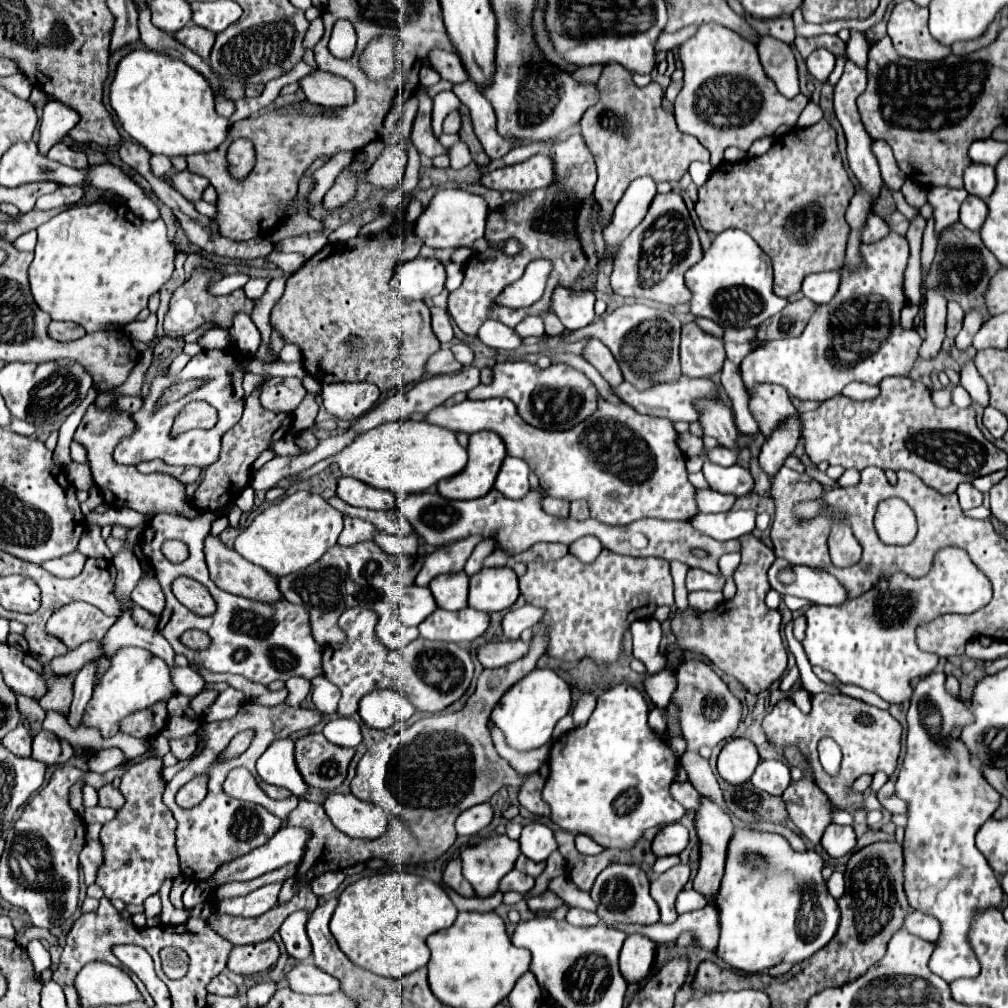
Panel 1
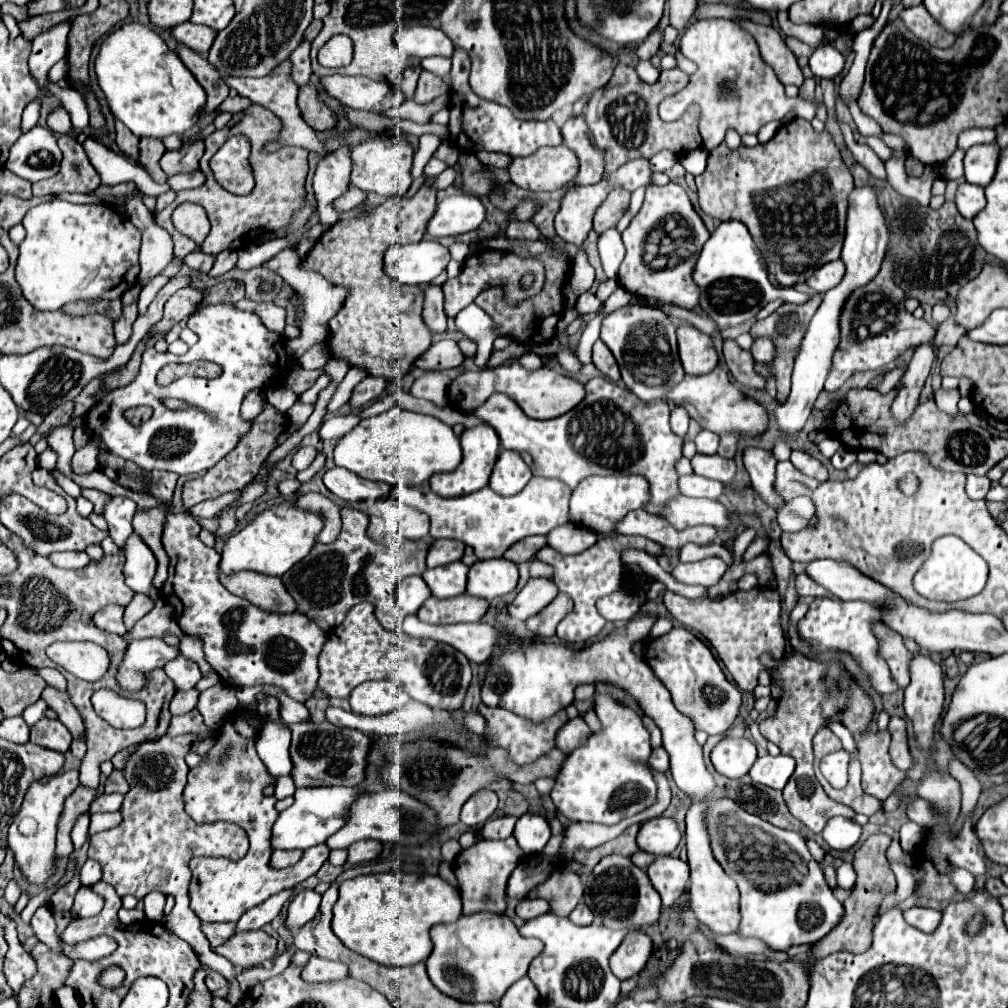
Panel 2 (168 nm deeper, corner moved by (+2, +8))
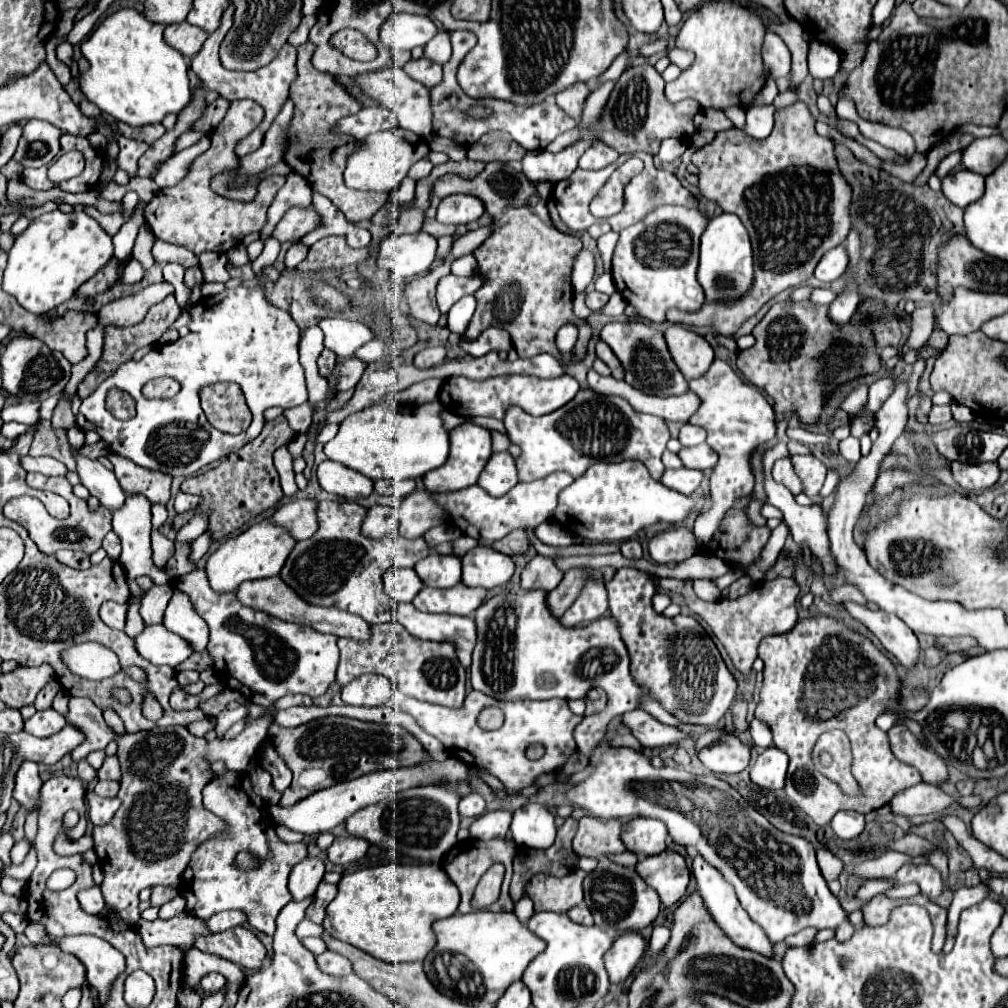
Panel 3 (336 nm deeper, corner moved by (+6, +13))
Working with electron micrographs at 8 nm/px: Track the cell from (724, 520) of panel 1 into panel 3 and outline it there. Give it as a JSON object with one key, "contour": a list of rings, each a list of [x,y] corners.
{"contour":[[[626,461],[598,463],[588,467],[582,477],[574,479],[574,483],[560,493],[552,519],[582,539],[620,543],[622,539],[630,539],[636,531],[656,523],[680,525],[692,511],[692,497],[686,497],[674,489],[668,489],[660,481],[654,481],[642,463]]]}

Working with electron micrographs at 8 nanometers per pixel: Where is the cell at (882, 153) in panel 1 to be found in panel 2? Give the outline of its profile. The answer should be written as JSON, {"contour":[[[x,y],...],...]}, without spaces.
{"contour":[[[856,102],[850,104],[850,114],[852,114],[852,118],[854,118],[856,126],[858,126],[858,132],[862,136],[880,136],[882,134],[882,128],[878,124],[874,124],[874,120],[870,116],[862,114]]]}

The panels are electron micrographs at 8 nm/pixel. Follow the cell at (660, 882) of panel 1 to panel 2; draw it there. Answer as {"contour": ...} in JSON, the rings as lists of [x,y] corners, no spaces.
{"contour":[[[658,856],[646,868],[652,886],[662,896],[662,904],[670,908],[686,890],[688,884],[688,864],[674,856]]]}

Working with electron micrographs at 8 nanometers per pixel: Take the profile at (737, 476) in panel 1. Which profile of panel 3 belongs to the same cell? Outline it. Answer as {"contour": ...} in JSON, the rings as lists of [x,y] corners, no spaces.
{"contour":[[[702,443],[698,447],[684,447],[678,453],[678,457],[682,459],[684,467],[688,467],[688,469],[700,469],[700,471],[712,469],[718,463],[718,455],[706,443]]]}

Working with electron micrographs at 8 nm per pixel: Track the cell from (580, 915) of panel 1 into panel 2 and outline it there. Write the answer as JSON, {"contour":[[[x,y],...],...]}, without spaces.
{"contour":[[[580,902],[574,910],[572,910],[572,914],[568,916],[574,924],[578,924],[578,926],[588,926],[590,922],[592,922],[592,912],[590,912],[590,908],[584,904],[584,902]]]}

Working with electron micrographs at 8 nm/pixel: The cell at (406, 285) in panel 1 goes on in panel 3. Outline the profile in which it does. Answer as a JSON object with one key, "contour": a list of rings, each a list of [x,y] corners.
{"contour":[[[424,231],[412,235],[392,233],[380,243],[376,265],[398,277],[410,279],[430,269],[436,257],[436,239]]]}

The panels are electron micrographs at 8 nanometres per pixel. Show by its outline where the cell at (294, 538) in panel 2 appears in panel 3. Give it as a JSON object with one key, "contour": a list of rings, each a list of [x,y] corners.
{"contour":[[[270,519],[254,523],[248,531],[232,537],[232,539],[226,539],[208,557],[208,563],[206,563],[208,581],[210,581],[212,589],[218,593],[234,593],[242,581],[274,577],[284,567],[294,545],[296,545],[296,539],[286,531],[286,527],[280,527],[280,525],[272,523]]]}

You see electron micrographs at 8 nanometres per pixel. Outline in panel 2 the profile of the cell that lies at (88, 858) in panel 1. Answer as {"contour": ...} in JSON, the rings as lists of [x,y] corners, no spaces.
{"contour":[[[88,860],[88,862],[82,866],[80,878],[82,878],[82,884],[84,884],[84,886],[97,883],[98,880],[102,878],[102,868],[100,864],[94,860]]]}

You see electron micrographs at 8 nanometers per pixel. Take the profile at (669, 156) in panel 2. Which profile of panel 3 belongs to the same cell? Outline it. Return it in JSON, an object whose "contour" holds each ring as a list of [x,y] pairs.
{"contour":[[[664,139],[660,143],[660,149],[658,149],[658,159],[662,163],[672,163],[674,159],[682,157],[686,147],[688,147],[688,143],[682,139]]]}

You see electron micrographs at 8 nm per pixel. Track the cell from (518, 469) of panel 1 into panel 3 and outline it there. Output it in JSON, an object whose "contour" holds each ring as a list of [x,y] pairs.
{"contour":[[[508,451],[492,453],[490,461],[486,463],[484,471],[480,473],[478,485],[486,489],[490,495],[500,497],[508,493],[518,483],[518,469],[516,461]]]}

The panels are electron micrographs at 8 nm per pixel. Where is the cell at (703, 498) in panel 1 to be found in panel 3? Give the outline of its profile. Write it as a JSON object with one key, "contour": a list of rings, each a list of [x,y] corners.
{"contour":[[[666,469],[666,473],[662,475],[662,483],[674,491],[680,491],[684,495],[692,495],[700,483],[702,483],[704,473],[696,471],[696,469]]]}

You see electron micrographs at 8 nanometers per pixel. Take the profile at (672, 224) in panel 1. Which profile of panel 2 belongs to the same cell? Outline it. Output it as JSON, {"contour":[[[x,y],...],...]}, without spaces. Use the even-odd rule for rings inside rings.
{"contour":[[[668,182],[666,186],[646,188],[646,198],[640,212],[622,232],[626,256],[618,270],[620,286],[634,296],[656,298],[660,302],[670,302],[674,306],[694,310],[700,304],[700,288],[692,280],[692,272],[708,238],[710,232],[694,210],[684,188],[674,182]],[[648,244],[654,246],[650,252]]]}

